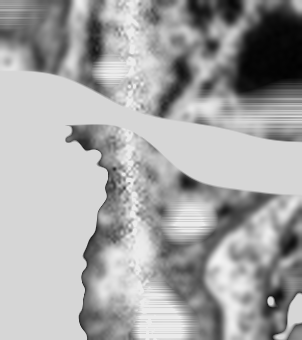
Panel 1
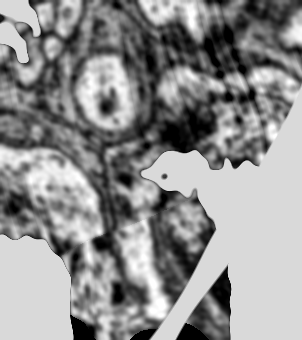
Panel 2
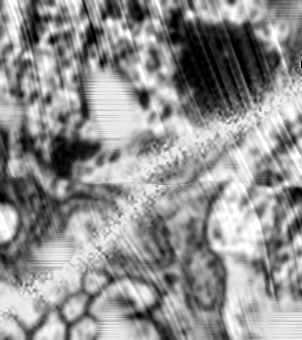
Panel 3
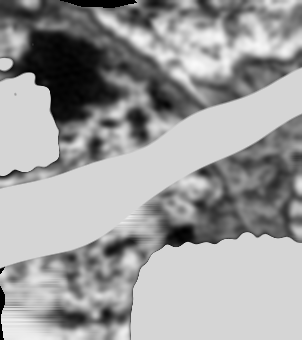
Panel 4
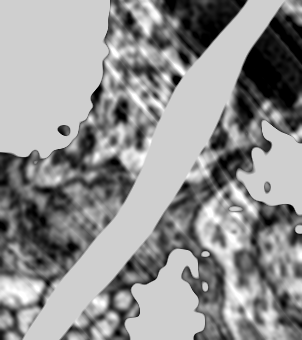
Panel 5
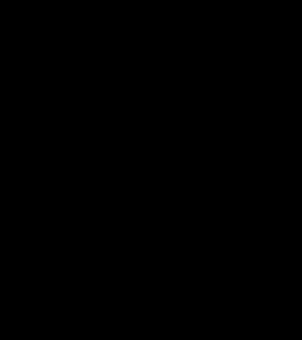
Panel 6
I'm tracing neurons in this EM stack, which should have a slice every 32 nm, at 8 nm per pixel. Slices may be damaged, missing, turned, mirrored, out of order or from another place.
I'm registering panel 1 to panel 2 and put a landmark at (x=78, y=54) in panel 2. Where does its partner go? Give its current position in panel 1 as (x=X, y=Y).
(x=110, y=325)

